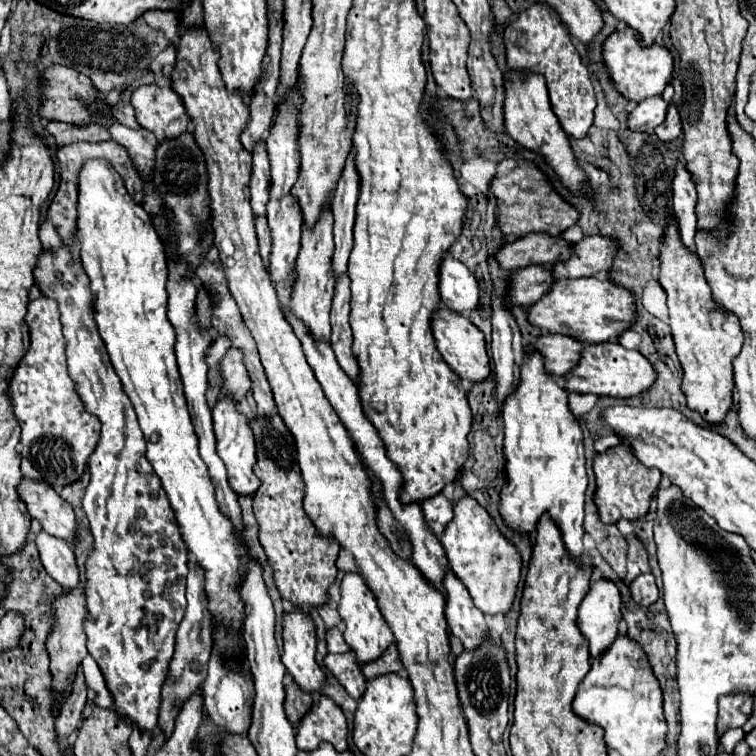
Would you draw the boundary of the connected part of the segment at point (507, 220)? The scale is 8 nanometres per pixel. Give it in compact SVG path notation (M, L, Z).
M516 159L500 161L496 167L496 175L490 181L488 193L496 199L494 221L500 227L500 231L504 231L504 235L524 237L536 231L556 237L578 221L578 211L570 207L566 201L562 201L560 195L556 195L550 181L530 161Z

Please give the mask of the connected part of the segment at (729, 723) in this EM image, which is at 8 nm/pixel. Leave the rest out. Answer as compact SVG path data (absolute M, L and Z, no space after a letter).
M734 693L722 695L718 703L718 735L724 735L728 729L742 727L750 715L754 713L754 699L752 695Z

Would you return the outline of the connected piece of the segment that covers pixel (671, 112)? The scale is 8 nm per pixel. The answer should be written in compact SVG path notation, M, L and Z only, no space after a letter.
M674 105L668 107L668 113L666 113L664 123L662 123L660 127L656 127L654 133L656 133L660 139L664 139L664 141L672 141L672 139L676 139L676 137L682 133L680 115L678 115L678 111L676 111Z

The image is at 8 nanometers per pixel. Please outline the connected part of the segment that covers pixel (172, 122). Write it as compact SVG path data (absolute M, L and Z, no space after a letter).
M142 85L132 93L130 99L132 107L134 107L134 115L136 121L140 123L140 127L148 129L150 133L156 135L158 143L162 143L164 139L174 139L180 137L182 133L186 133L190 129L190 117L184 111L184 105L180 101L180 97L172 91L172 87L164 87L160 89L158 85Z

